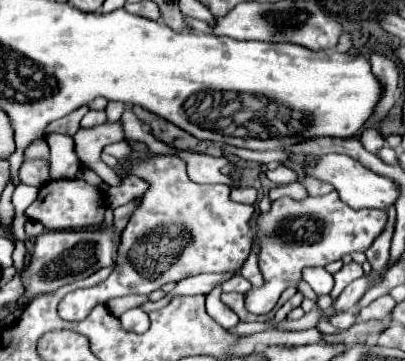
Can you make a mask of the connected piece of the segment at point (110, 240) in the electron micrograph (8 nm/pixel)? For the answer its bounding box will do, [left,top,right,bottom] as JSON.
[20,199,140,305]

